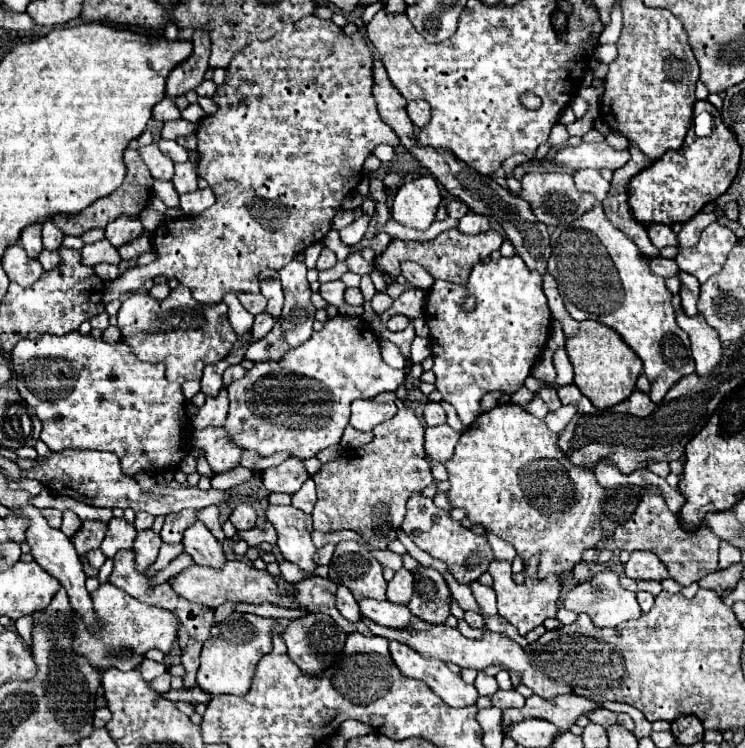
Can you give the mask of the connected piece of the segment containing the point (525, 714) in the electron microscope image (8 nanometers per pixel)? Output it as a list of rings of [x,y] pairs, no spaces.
[[[533,695],[527,699],[523,709],[505,709],[501,719],[501,729],[507,731],[509,725],[515,725],[525,719],[545,719],[559,729],[571,729],[575,719],[579,715],[585,715],[587,711],[597,709],[599,705],[585,699],[583,695],[557,695],[555,699],[543,699],[539,695]]]

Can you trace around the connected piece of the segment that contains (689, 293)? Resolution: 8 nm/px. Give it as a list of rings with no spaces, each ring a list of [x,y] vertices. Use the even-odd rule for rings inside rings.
[[[679,271],[677,273],[679,281],[681,281],[681,305],[683,305],[683,311],[687,315],[697,315],[697,299],[699,299],[699,281],[691,275],[687,275],[685,271]]]

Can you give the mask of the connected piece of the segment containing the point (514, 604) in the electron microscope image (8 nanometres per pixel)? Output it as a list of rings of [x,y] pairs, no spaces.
[[[533,555],[527,563],[525,563],[525,581],[521,585],[517,585],[511,575],[497,575],[493,579],[493,591],[497,595],[497,609],[499,615],[505,617],[513,627],[517,627],[519,635],[527,635],[531,629],[543,625],[545,619],[555,617],[557,615],[557,601],[561,595],[561,583],[563,577],[561,575],[547,575],[545,579],[541,579],[537,575],[537,567],[539,567],[539,555]]]

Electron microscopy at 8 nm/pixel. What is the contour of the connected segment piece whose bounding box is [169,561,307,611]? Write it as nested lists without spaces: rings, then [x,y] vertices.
[[[229,561],[229,563],[225,563],[225,567],[221,571],[211,571],[211,567],[193,565],[169,581],[181,597],[185,597],[187,601],[193,601],[193,603],[207,605],[211,609],[217,609],[219,605],[233,601],[233,603],[255,603],[255,605],[273,603],[273,605],[287,607],[287,609],[307,611],[303,605],[299,605],[295,601],[291,583],[277,579],[277,577],[271,577],[267,571],[257,571],[255,567],[245,565],[243,561]]]

